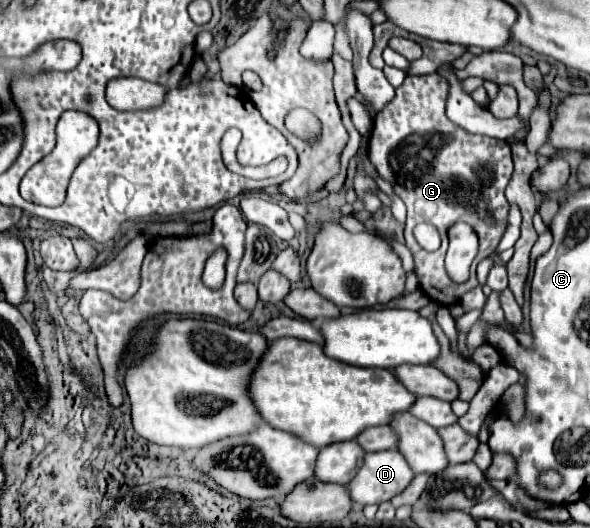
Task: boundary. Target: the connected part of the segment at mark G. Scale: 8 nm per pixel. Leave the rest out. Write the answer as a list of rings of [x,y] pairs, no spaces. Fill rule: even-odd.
[[[408,74],[404,84],[396,88],[394,100],[376,114],[368,144],[372,166],[382,180],[390,182],[394,194],[402,198],[408,208],[404,236],[406,246],[414,256],[420,288],[440,306],[456,304],[464,292],[478,284],[476,264],[494,252],[506,228],[508,200],[504,190],[514,172],[510,144],[490,136],[468,136],[462,128],[454,126],[444,114],[446,96],[448,82],[440,74]],[[420,222],[430,222],[438,228],[442,246],[436,252],[422,250],[412,236],[414,226]],[[456,222],[470,224],[480,240],[480,252],[472,264],[472,276],[464,284],[456,284],[444,270],[448,228]]]

